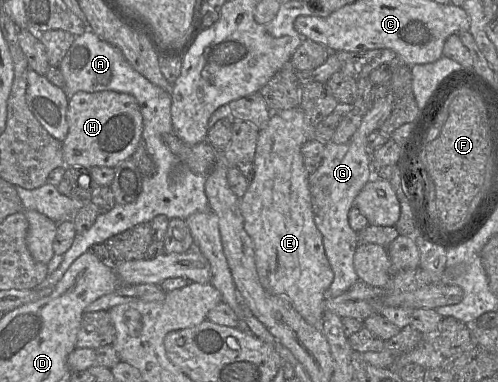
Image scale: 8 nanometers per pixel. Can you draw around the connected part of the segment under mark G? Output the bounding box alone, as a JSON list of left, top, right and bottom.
[309,92,393,298]

